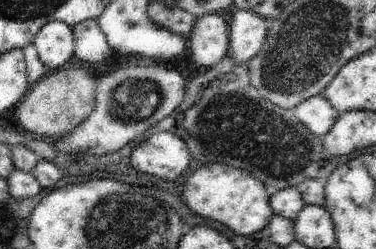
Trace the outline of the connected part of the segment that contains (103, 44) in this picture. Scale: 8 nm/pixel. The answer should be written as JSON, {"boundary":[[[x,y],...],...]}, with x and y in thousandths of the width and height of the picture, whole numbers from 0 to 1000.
{"boundary":[[[234,76],[194,108],[197,209],[213,241],[266,249],[301,217],[285,145],[255,76]]]}

